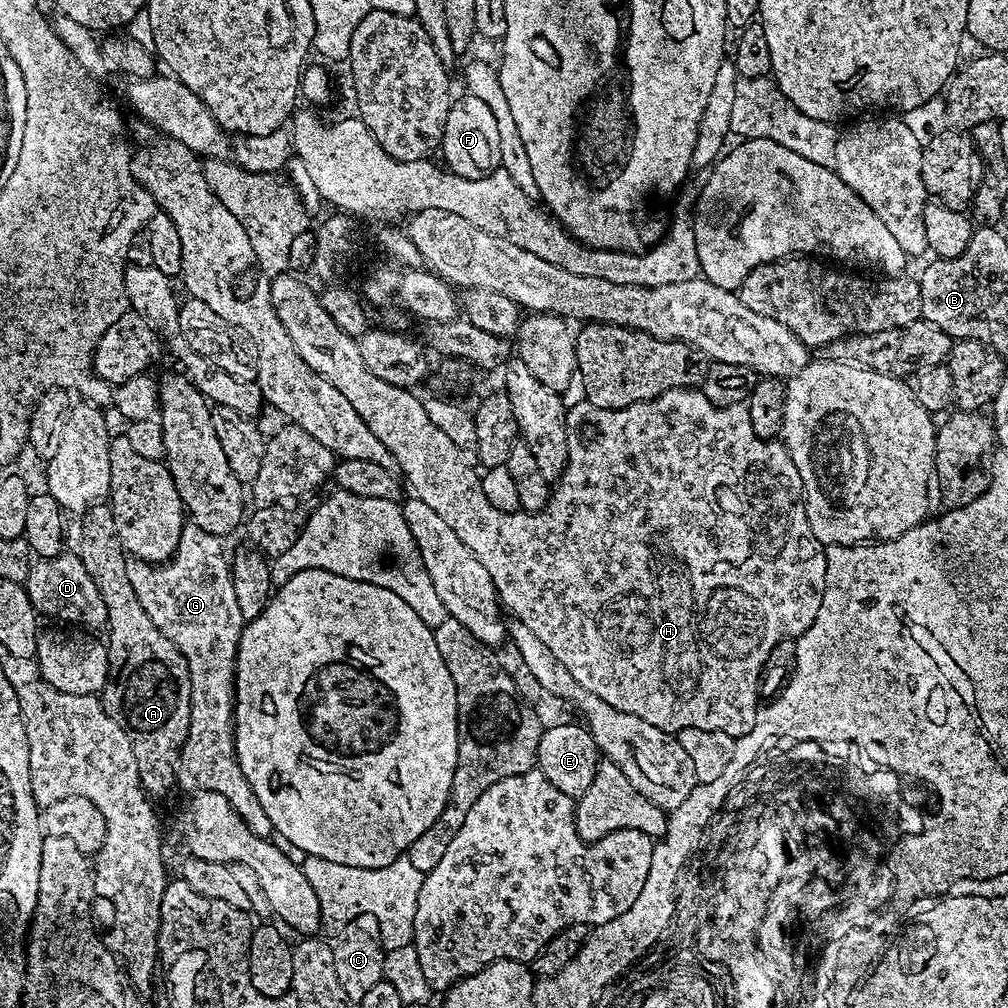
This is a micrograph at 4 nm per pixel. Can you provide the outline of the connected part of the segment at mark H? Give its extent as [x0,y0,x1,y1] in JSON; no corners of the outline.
[270,274,826,738]

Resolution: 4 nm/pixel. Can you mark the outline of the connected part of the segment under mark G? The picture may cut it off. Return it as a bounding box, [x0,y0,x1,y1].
[129,522,274,837]

